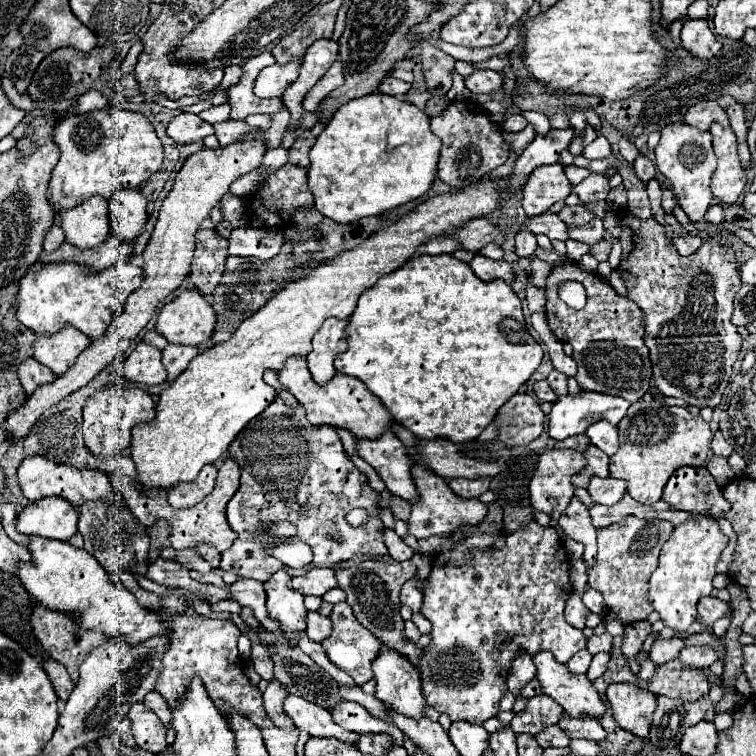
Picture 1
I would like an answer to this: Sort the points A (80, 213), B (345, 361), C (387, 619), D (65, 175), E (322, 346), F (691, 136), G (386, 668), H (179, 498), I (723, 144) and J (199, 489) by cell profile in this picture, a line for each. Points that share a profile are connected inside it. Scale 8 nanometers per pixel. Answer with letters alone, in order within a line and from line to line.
A
B
C
D
E
F
G
H J
I

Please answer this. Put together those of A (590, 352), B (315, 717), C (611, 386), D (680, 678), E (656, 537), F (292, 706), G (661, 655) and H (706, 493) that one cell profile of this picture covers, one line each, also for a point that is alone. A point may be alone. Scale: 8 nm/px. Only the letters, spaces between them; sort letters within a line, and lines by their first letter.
A C
B F
D
E
G
H

